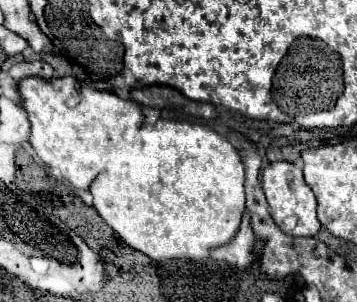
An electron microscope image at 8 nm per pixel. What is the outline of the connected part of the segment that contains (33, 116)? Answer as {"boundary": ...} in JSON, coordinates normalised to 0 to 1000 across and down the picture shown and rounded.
{"boundary":[[[84,255],[56,275],[56,308],[62,348],[90,407],[84,480],[101,513],[134,553],[162,560],[174,586],[213,619],[269,593],[252,619],[263,692],[370,825],[415,844],[431,871],[476,858],[571,864],[583,858],[588,825],[639,805],[661,778],[689,685],[689,566],[672,500],[633,467],[633,454],[583,421],[521,401],[443,394],[431,414],[415,414],[403,407],[398,354],[381,334],[347,334],[319,308],[269,301],[207,255],[168,255],[157,268]]]}

